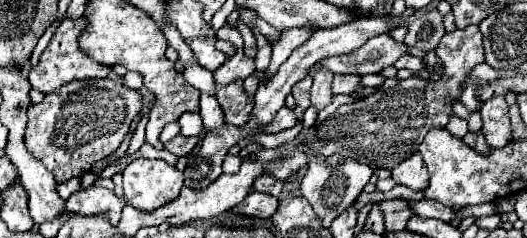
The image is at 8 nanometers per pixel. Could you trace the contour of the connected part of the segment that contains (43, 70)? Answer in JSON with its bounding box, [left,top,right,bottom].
[28,17,110,93]

